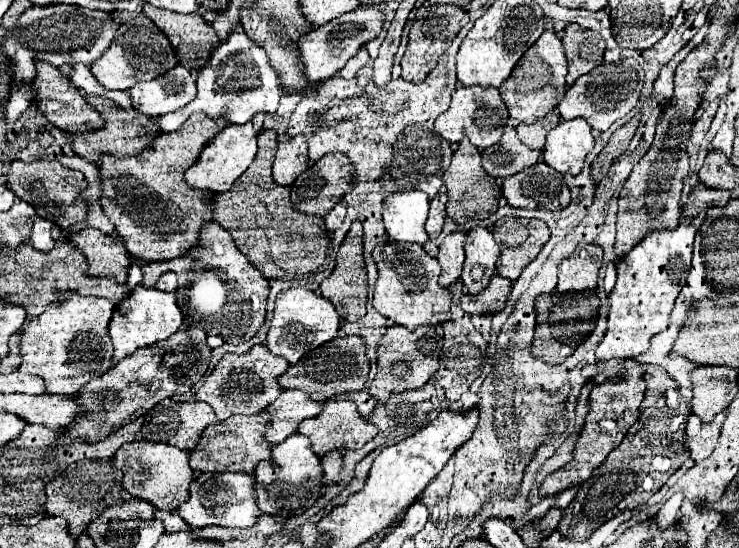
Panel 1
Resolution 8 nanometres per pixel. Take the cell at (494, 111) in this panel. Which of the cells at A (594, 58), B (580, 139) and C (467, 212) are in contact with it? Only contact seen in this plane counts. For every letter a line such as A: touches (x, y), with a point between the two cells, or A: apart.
A: apart
B: apart
C: touches (469, 142)

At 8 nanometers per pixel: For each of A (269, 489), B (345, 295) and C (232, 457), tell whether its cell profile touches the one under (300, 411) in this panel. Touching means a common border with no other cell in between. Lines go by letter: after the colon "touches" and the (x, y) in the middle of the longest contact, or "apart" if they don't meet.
A: touches (286, 438)
B: apart
C: touches (267, 428)

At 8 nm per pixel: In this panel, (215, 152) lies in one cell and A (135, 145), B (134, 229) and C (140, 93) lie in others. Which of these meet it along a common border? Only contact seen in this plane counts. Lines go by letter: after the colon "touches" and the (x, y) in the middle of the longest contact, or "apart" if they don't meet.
A: apart
B: touches (197, 161)
C: apart

